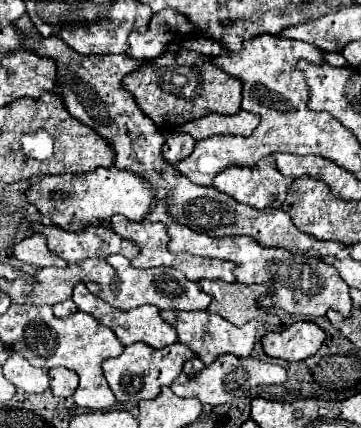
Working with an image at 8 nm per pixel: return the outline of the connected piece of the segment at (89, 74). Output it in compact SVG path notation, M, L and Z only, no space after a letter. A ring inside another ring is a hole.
M22 17L20 21L16 21L16 29L20 29L24 33L24 37L26 37L24 45L28 49L32 49L38 55L44 55L44 57L50 57L50 59L56 61L58 73L60 73L60 81L62 81L62 85L58 87L62 91L62 97L70 99L70 97L76 95L76 101L64 101L66 109L70 111L70 115L76 117L80 123L92 127L98 135L102 135L104 139L108 139L114 145L114 151L116 151L116 163L114 163L114 167L116 169L130 169L130 171L142 175L142 177L150 179L150 183L154 185L156 195L168 203L168 213L172 217L176 217L180 225L186 225L186 227L190 227L196 233L206 233L206 235L212 235L212 237L242 237L242 235L246 235L246 237L256 239L264 247L284 247L286 251L292 251L296 255L306 255L308 253L312 257L322 257L322 259L336 257L344 249L342 243L336 243L336 241L318 241L316 237L298 231L294 227L290 215L286 211L278 209L278 207L266 207L264 211L260 211L260 209L236 203L236 199L232 199L230 195L224 195L224 193L216 191L216 187L200 187L200 185L190 183L188 179L184 179L184 175L180 175L176 169L172 169L172 165L164 163L164 159L162 159L162 145L164 145L162 133L152 123L152 119L148 119L140 111L140 107L136 105L136 99L122 87L122 77L126 73L136 71L136 67L140 67L144 63L142 59L132 59L130 55L80 55L80 53L74 53L68 45L64 45L54 35L48 37L48 39L40 37L40 33L36 31L36 27L32 25L32 21L28 17Z

